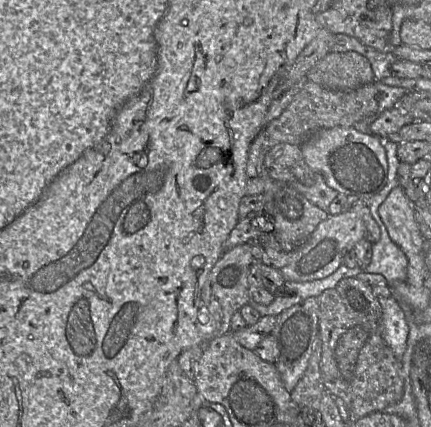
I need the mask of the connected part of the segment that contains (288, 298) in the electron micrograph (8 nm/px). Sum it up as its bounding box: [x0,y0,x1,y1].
[249,264,363,317]

